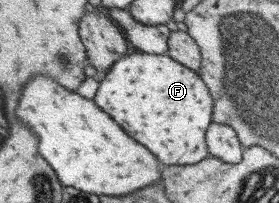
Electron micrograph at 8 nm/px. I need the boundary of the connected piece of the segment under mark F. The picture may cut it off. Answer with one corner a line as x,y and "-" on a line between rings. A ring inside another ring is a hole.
132,53
115,61
105,76
98,77
99,88
95,92
95,106
109,114
121,130
141,146
145,146
159,162
169,166
195,164
209,156
205,144
205,132
211,122
212,98
208,88
196,71
187,70
166,54

